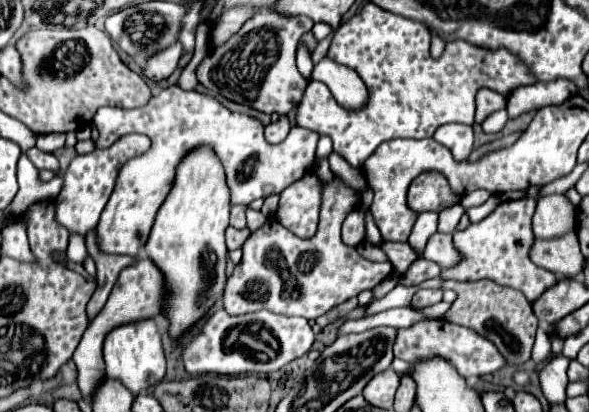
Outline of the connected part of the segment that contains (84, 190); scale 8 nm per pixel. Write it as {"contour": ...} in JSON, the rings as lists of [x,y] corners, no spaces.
{"contour":[[[126,134],[120,140],[116,140],[110,148],[106,150],[94,150],[90,154],[78,154],[72,158],[70,166],[64,172],[64,184],[62,190],[56,198],[56,222],[68,228],[70,234],[80,234],[86,236],[92,232],[98,224],[98,218],[114,190],[118,170],[128,162],[130,158],[144,154],[150,148],[150,138],[144,134]]]}

